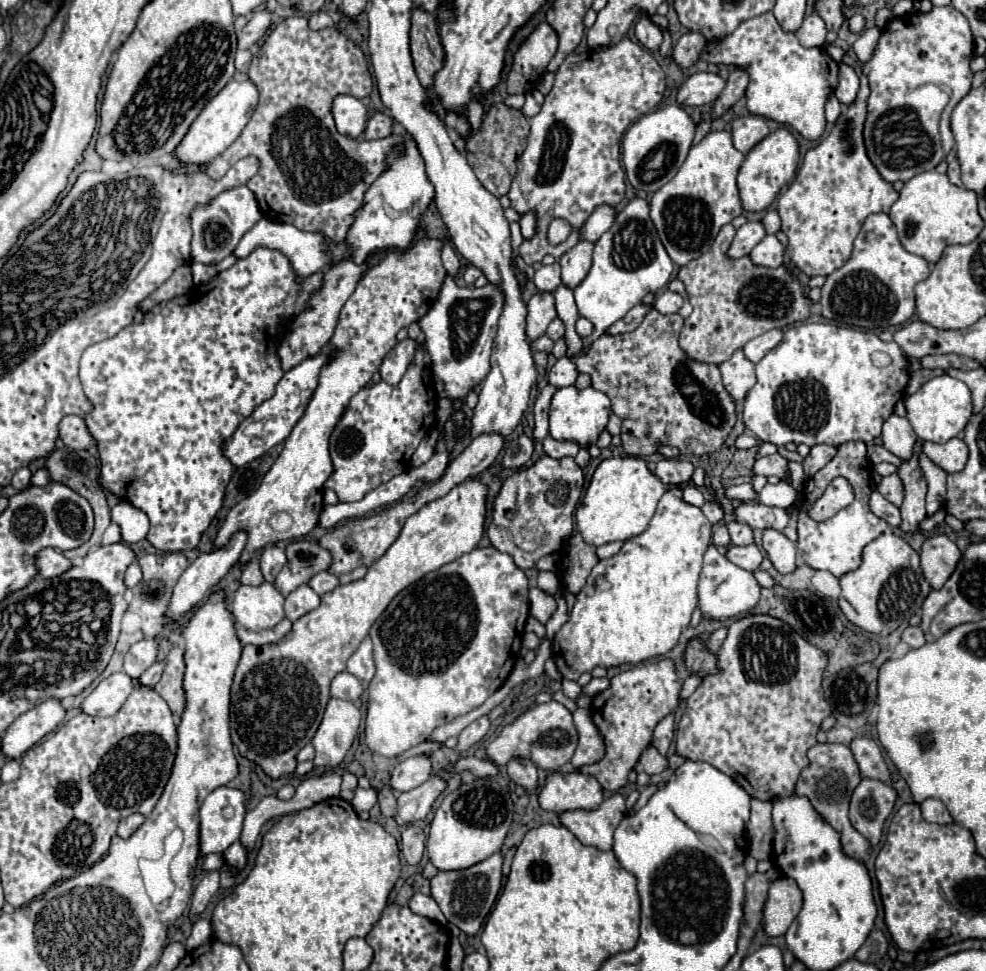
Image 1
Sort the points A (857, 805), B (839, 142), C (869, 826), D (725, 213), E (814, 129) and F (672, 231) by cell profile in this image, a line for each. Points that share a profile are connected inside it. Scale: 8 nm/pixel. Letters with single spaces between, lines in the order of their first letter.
A C
B
D F
E

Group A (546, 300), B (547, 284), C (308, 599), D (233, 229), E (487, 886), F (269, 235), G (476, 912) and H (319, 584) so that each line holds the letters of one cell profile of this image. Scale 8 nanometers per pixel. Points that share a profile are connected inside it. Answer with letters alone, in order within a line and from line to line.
A
B
C
D
E G
F
H

